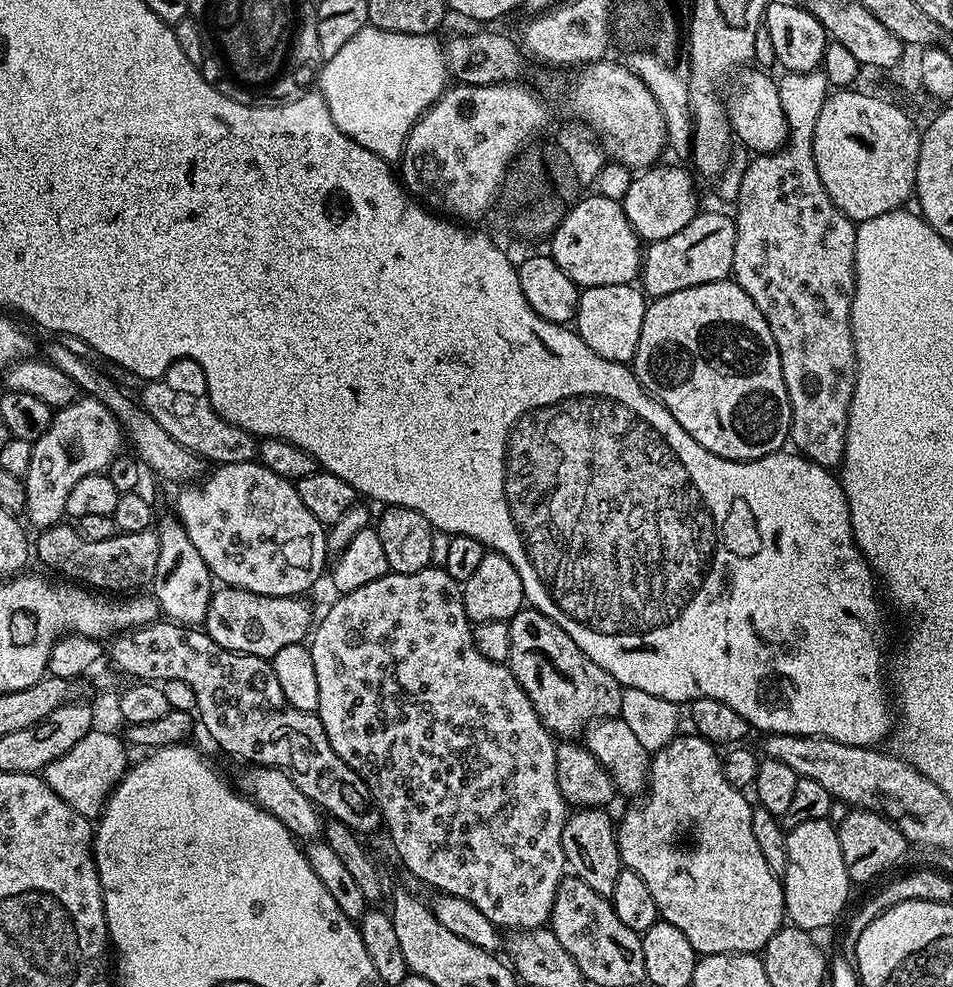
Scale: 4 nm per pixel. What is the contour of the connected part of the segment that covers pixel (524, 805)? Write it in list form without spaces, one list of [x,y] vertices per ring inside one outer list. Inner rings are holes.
[[[429,566],[414,574],[389,571],[387,576],[366,582],[366,586],[358,586],[358,590],[345,592],[335,598],[337,600],[329,606],[328,613],[321,620],[319,617],[310,636],[314,670],[318,674],[316,712],[326,730],[326,738],[330,738],[334,754],[338,754],[338,758],[342,758],[342,762],[346,762],[346,766],[350,766],[350,770],[357,772],[362,782],[366,782],[380,810],[383,827],[388,827],[388,836],[401,862],[408,867],[410,875],[437,888],[437,893],[466,898],[470,906],[478,906],[478,910],[482,910],[482,914],[486,914],[486,918],[490,918],[497,929],[545,927],[552,915],[558,886],[566,875],[562,830],[570,808],[558,790],[557,741],[538,718],[526,690],[518,686],[507,663],[490,662],[490,658],[478,654],[472,641],[472,624],[466,614],[461,581],[450,578],[450,574],[440,566]]]

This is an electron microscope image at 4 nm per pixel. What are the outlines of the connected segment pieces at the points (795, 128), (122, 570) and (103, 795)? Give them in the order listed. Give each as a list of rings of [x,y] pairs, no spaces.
[[[822,70],[814,72],[784,72],[776,80],[778,98],[782,98],[782,114],[788,123],[788,139],[784,147],[776,152],[765,152],[751,157],[746,170],[740,176],[738,198],[734,201],[734,219],[736,222],[736,237],[734,238],[734,266],[731,279],[736,281],[750,298],[754,298],[754,306],[762,310],[762,318],[770,326],[770,334],[774,334],[774,342],[778,346],[778,354],[782,362],[782,378],[786,382],[786,394],[790,398],[790,414],[792,425],[788,431],[790,444],[807,460],[829,470],[835,469],[844,459],[846,446],[846,430],[848,429],[848,411],[856,385],[856,355],[854,354],[854,338],[852,337],[852,299],[856,289],[856,224],[826,194],[826,186],[822,186],[822,178],[818,178],[818,166],[814,166],[814,126],[818,126],[818,114],[822,114],[822,106],[830,95],[830,85]]]
[[[68,522],[55,524],[53,528],[43,529],[34,540],[34,556],[48,568],[61,572],[61,577],[79,582],[93,590],[103,590],[108,594],[128,594],[151,585],[156,573],[158,536],[155,531],[122,532],[106,541],[90,542],[78,539],[78,532]]]
[[[93,730],[86,734],[86,738],[74,742],[74,746],[70,746],[70,750],[62,754],[62,758],[44,767],[42,775],[50,790],[54,790],[54,794],[58,794],[58,798],[62,798],[66,806],[78,810],[78,814],[90,821],[95,821],[99,817],[108,801],[108,795],[130,767],[129,749],[121,737],[120,740],[112,732]]]

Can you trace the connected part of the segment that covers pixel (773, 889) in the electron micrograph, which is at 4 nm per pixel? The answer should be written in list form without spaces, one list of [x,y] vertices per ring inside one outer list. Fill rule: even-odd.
[[[677,734],[666,747],[659,748],[651,757],[648,765],[646,795],[643,797],[643,800],[645,799],[644,808],[632,808],[621,820],[618,820],[616,846],[620,851],[620,863],[623,867],[634,870],[634,874],[638,874],[638,878],[642,878],[642,882],[646,882],[646,887],[649,888],[650,895],[654,897],[654,902],[660,911],[659,919],[663,923],[678,926],[678,930],[682,930],[682,934],[686,934],[690,946],[694,946],[697,954],[713,956],[727,952],[763,953],[766,942],[770,942],[770,938],[774,938],[774,934],[779,928],[785,927],[786,924],[784,885],[781,877],[772,872],[770,866],[766,866],[766,858],[762,858],[762,850],[758,850],[758,842],[754,842],[754,830],[750,827],[753,805],[750,800],[748,804],[747,798],[744,797],[745,793],[741,789],[726,782],[722,756],[717,745],[711,744],[710,741],[703,740],[701,736],[695,734],[684,735]]]

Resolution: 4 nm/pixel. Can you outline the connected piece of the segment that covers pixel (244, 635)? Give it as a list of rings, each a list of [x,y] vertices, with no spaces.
[[[220,586],[212,593],[202,628],[210,638],[214,638],[214,642],[218,642],[218,646],[226,650],[270,658],[278,654],[282,646],[301,643],[309,635],[313,624],[312,608],[300,596],[267,596]]]

